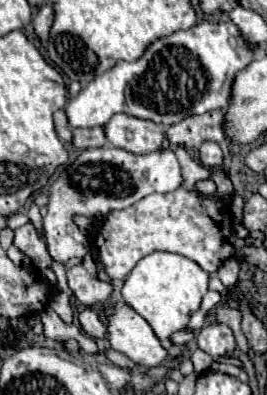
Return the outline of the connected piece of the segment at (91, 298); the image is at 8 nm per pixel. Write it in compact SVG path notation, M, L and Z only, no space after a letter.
M85 262L81 266L69 268L67 270L67 280L69 288L73 290L75 298L83 302L85 306L101 306L103 302L111 304L111 292L113 286L111 282L103 282L97 278L97 264L95 262Z

